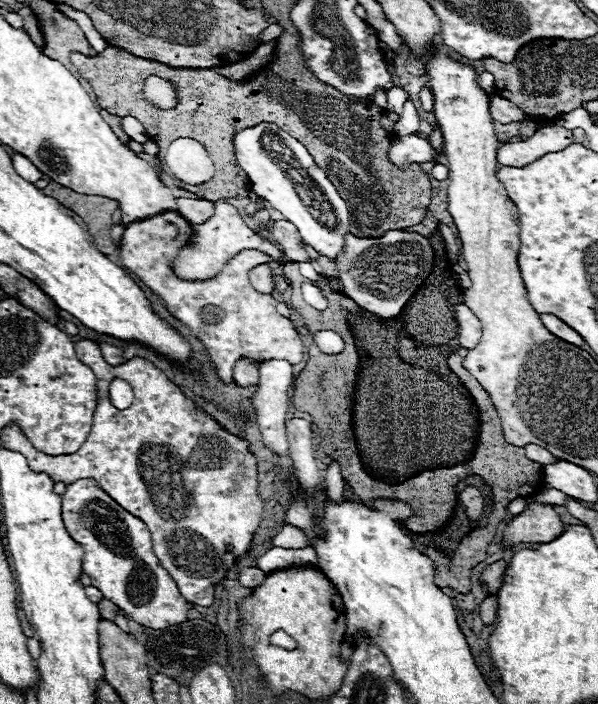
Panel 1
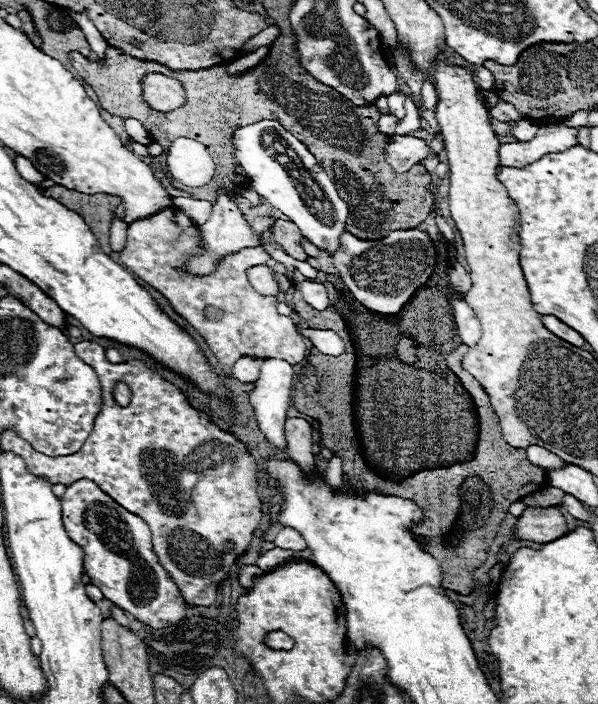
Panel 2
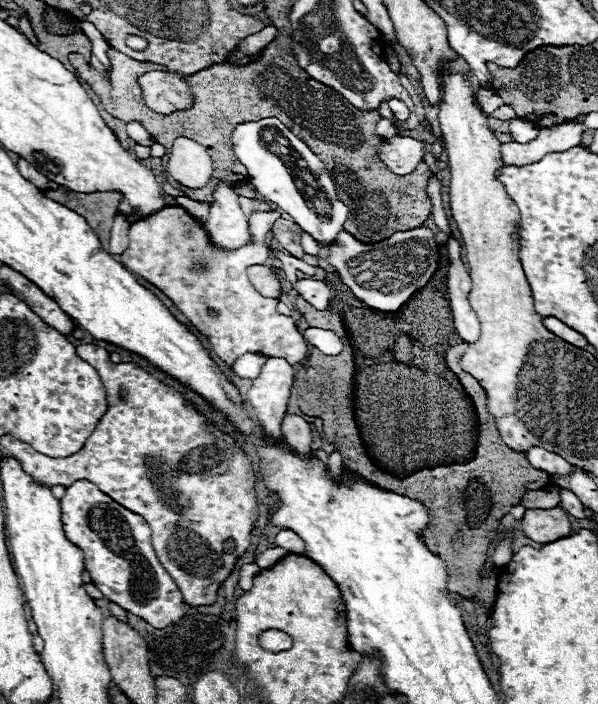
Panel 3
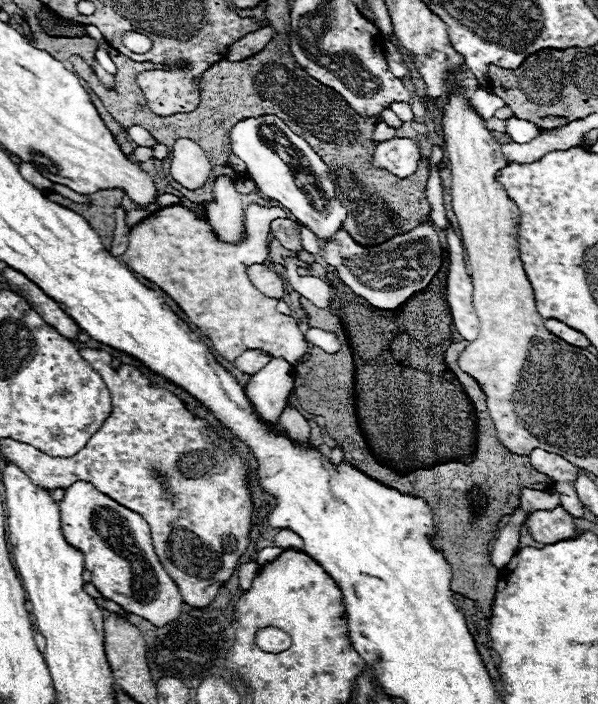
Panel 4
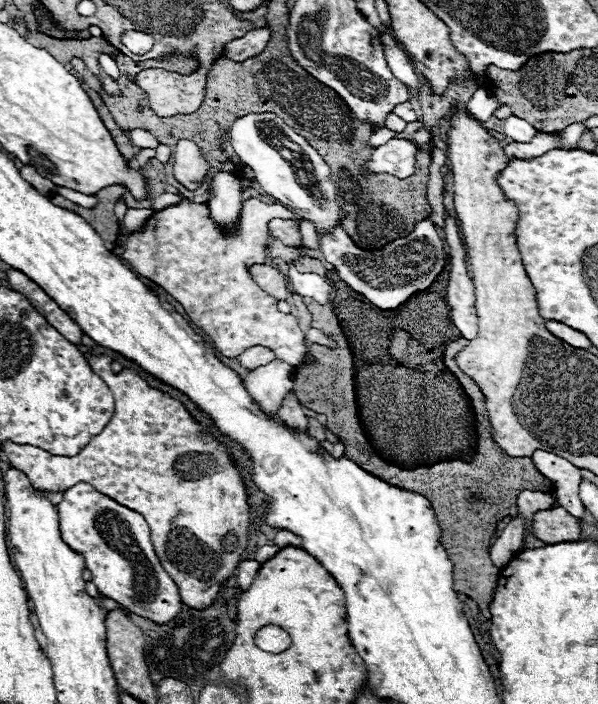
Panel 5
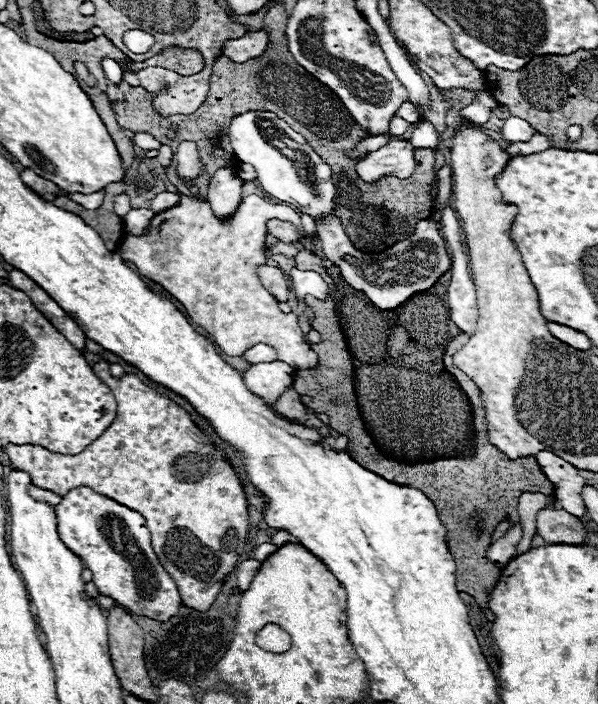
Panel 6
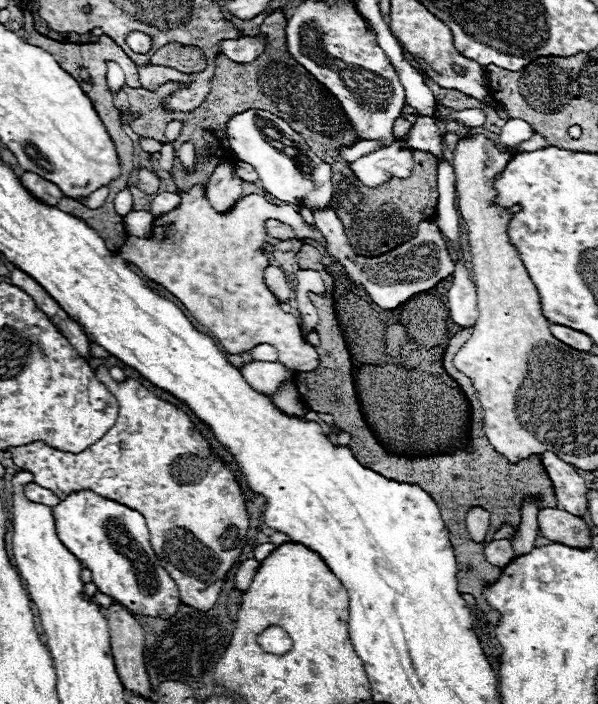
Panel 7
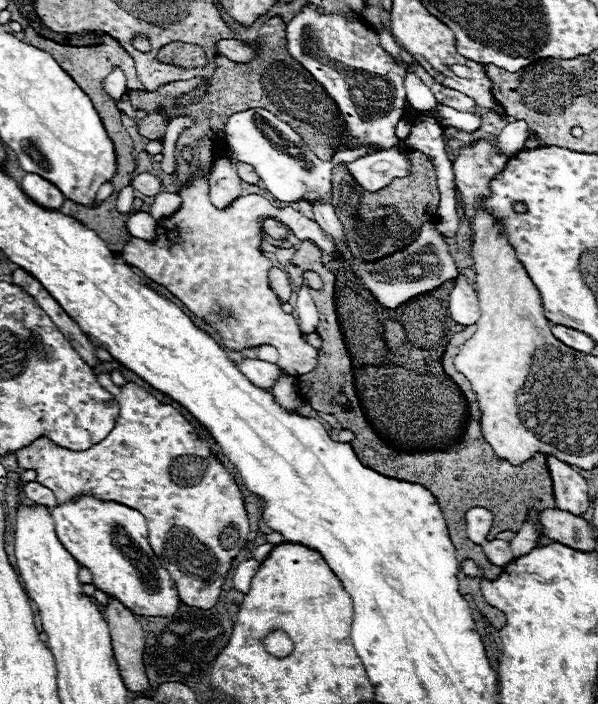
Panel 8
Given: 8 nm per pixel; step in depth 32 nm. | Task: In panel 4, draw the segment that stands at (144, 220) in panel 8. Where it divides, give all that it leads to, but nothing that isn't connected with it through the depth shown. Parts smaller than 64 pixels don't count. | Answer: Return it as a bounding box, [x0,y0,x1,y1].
[126,210,150,228]

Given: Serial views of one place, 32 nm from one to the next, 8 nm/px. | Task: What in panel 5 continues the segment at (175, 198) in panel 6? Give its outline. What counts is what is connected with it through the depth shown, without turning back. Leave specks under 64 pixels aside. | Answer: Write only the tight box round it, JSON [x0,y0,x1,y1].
[152,192,182,212]

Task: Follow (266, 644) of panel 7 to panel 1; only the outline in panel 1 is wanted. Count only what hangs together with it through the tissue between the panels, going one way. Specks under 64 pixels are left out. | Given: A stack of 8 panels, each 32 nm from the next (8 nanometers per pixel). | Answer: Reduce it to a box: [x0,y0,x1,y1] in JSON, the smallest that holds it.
[270,630,296,650]

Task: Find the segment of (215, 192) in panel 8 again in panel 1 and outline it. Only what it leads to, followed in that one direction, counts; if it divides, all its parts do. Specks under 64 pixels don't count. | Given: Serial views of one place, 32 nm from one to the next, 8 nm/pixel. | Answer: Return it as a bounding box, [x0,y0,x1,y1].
[172,198,282,280]

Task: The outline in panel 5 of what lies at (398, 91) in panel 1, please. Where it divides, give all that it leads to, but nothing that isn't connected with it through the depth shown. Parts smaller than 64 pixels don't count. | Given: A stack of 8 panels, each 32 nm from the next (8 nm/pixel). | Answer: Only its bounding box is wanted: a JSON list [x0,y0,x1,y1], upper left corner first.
[394,104,418,122]

